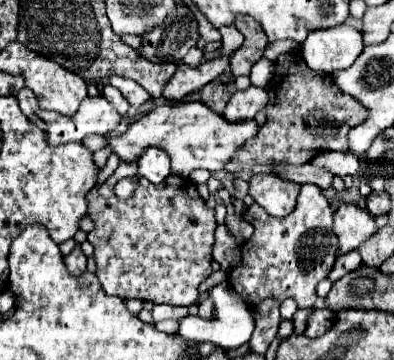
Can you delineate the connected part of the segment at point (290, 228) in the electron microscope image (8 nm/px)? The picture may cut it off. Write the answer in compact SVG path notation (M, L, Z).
M302 184L298 206L286 218L274 218L258 204L252 204L244 218L254 226L254 234L242 244L242 262L229 272L232 288L252 308L266 298L278 302L292 298L298 308L310 308L318 300L316 284L330 274L338 254L338 240L332 234L332 214L330 202L314 184Z

